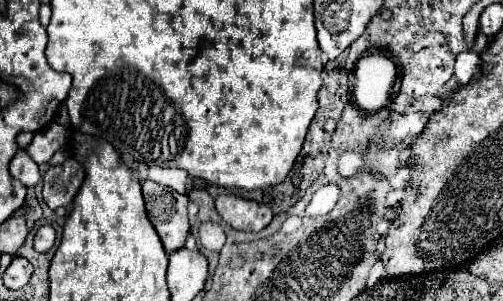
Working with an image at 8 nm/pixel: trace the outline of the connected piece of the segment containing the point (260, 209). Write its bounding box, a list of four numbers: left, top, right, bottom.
[215,195,273,231]

